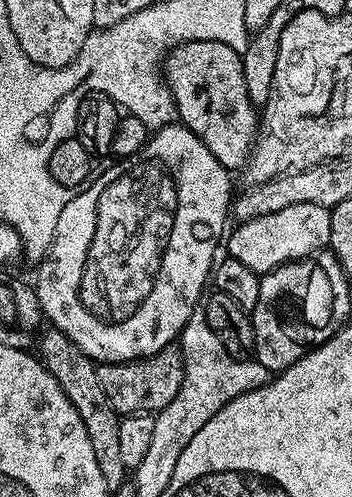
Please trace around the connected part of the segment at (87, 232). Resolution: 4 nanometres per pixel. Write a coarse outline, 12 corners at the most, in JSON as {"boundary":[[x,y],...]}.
{"boundary":[[165,125],[94,176],[36,266],[95,363],[170,348],[230,170]]}

